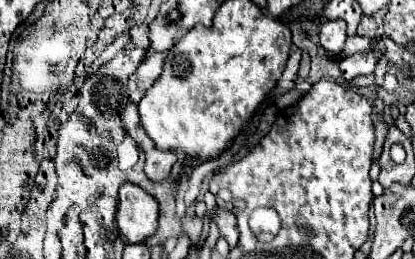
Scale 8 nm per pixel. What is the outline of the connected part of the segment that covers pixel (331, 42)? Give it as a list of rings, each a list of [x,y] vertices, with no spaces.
[[[326,20],[320,26],[320,44],[328,52],[342,52],[346,40],[346,22],[344,20]]]

